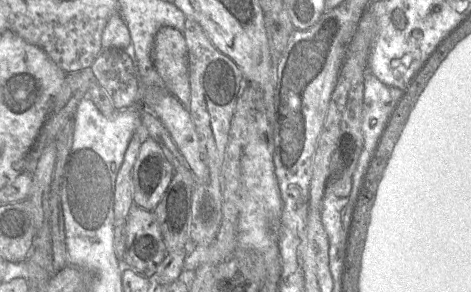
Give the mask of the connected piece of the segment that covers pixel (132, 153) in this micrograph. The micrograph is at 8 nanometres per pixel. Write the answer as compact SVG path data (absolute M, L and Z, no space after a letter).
M137 129L131 137L126 149L123 163L118 172L114 191L114 218L126 220L133 201L132 169L141 146Z

